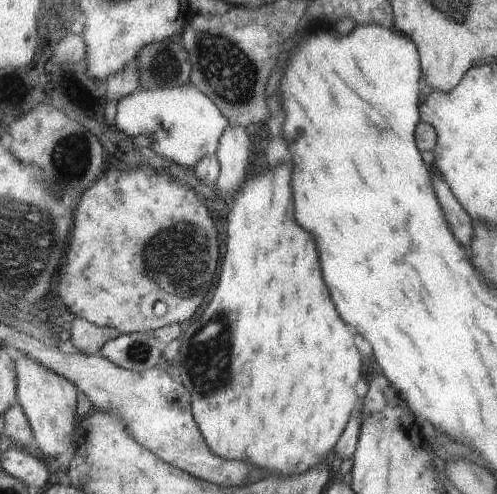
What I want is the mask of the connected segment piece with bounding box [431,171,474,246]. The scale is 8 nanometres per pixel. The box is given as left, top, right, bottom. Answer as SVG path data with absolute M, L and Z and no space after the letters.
M434 171L431 174L433 189L435 190L436 198L440 202L442 212L458 240L458 244L468 246L472 242L474 234L473 220L470 215L462 208L462 205L456 200L454 193L448 188L446 181L438 176Z

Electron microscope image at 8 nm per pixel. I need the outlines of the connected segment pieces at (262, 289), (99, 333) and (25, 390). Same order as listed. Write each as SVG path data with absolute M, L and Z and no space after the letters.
M277 166L273 171L264 170L254 173L252 170L248 176L248 182L243 183L241 190L233 194L229 199L232 202L232 214L228 218L228 246L222 262L222 270L218 276L216 292L206 306L204 314L198 320L192 320L184 325L182 336L178 339L181 347L178 351L175 365L179 368L179 382L190 392L192 398L192 414L200 432L203 434L210 450L222 459L229 461L240 461L250 464L251 467L264 468L267 476L280 475L281 477L291 477L308 472L318 463L328 461L333 458L334 448L341 434L344 432L348 421L354 416L354 406L356 406L356 384L363 377L362 358L354 346L354 334L348 330L348 324L342 322L338 316L334 302L330 300L328 288L322 280L322 270L316 254L316 246L312 236L302 230L294 222L294 204L292 200L292 190L290 190L290 166Z
M76 317L71 323L70 342L86 355L99 354L106 342L120 334L116 328L99 327L80 317Z
M22 355L15 362L15 371L17 374L16 402L22 407L30 423L42 458L56 458L67 450L71 450L74 454L76 440L73 436L79 418L76 413L76 400L78 400L76 385L26 355Z

